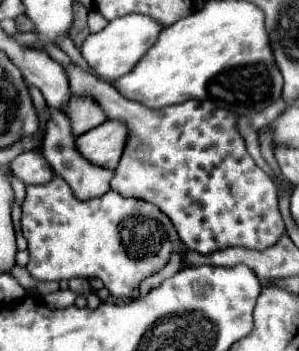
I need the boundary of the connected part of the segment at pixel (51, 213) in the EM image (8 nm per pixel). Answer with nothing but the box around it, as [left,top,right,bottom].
[21,176,183,298]

